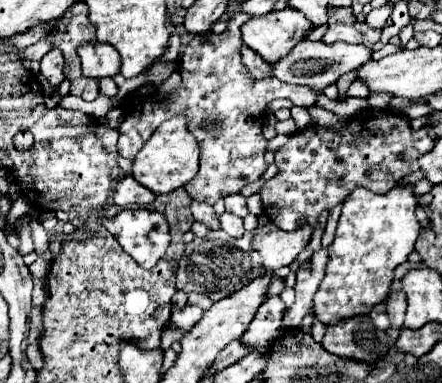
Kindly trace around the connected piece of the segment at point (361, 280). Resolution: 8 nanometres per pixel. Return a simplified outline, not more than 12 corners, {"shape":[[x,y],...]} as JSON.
{"shape":[[413,185],[345,199],[317,321],[387,299],[421,231]]}

